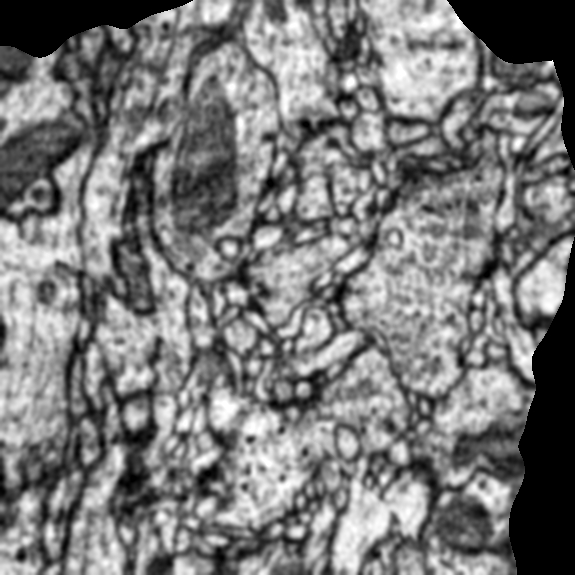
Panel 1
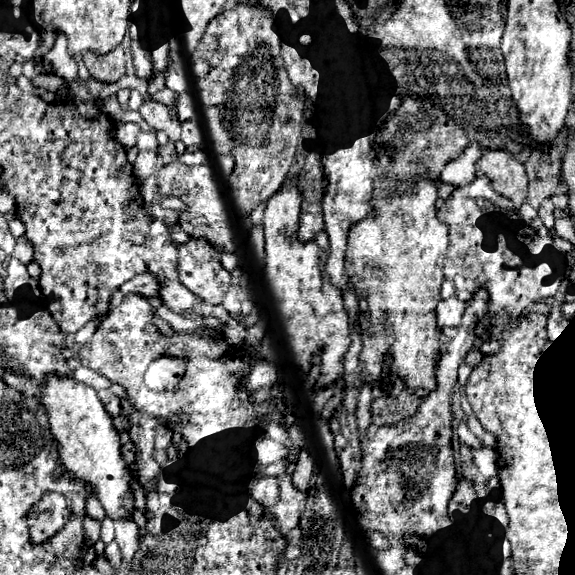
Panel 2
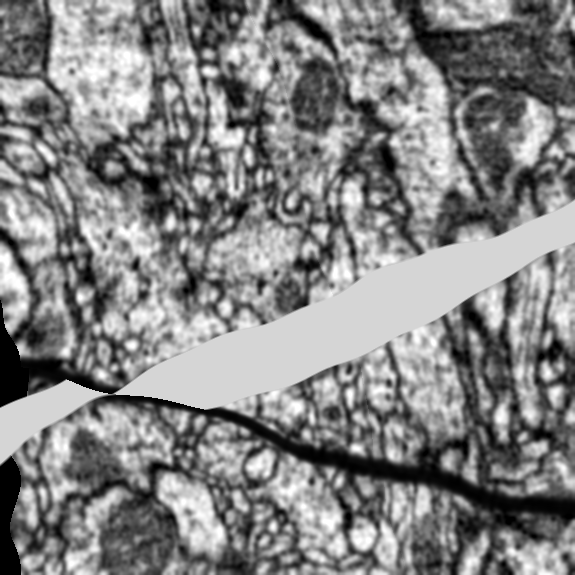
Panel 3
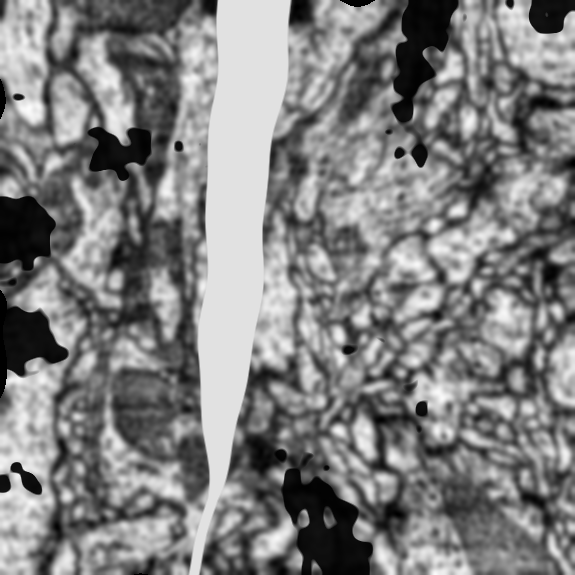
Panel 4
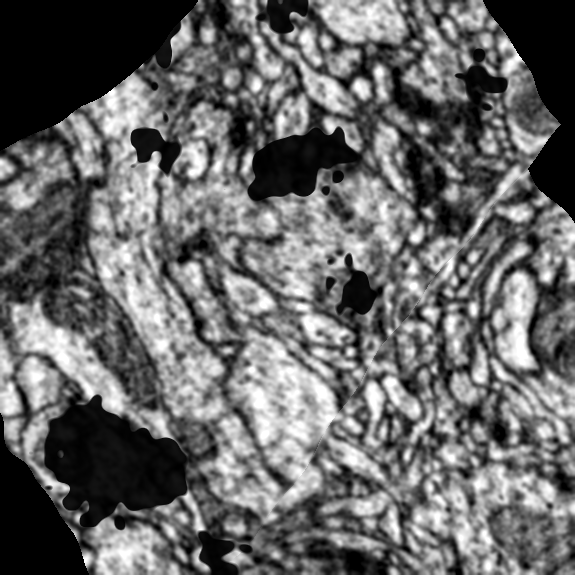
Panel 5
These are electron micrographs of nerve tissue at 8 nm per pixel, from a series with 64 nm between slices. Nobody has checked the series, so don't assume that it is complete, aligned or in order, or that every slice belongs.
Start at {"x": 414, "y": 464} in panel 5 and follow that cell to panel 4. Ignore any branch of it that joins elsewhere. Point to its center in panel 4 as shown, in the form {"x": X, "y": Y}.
{"x": 365, "y": 436}

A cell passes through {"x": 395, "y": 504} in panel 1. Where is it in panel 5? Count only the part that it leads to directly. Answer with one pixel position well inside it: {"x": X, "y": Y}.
{"x": 514, "y": 305}

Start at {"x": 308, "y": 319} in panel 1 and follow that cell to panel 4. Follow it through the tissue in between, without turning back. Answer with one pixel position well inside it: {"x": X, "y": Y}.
{"x": 405, "y": 270}

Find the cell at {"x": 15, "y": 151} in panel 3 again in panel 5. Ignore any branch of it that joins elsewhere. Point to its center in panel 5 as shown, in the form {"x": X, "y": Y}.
{"x": 468, "y": 14}

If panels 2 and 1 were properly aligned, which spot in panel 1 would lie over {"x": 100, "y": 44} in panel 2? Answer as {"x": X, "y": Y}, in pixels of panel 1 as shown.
{"x": 410, "y": 123}

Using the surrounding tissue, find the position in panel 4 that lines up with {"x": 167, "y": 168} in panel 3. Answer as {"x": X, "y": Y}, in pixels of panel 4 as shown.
{"x": 498, "y": 93}

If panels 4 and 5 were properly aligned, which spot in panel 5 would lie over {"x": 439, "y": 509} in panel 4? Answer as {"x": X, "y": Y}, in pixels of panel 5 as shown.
{"x": 493, "y": 547}

